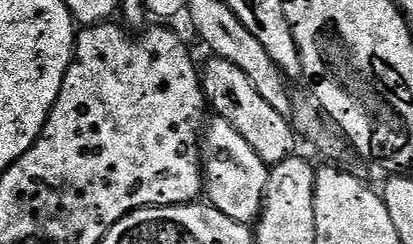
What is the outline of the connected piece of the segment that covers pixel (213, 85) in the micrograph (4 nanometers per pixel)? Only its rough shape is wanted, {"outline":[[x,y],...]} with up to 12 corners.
{"outline":[[227,59],[203,65],[206,102],[267,166],[299,138]]}

